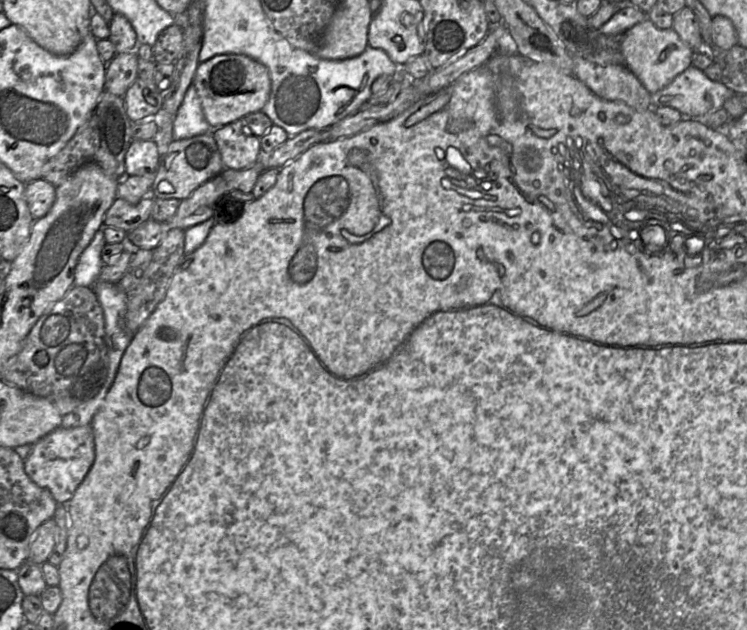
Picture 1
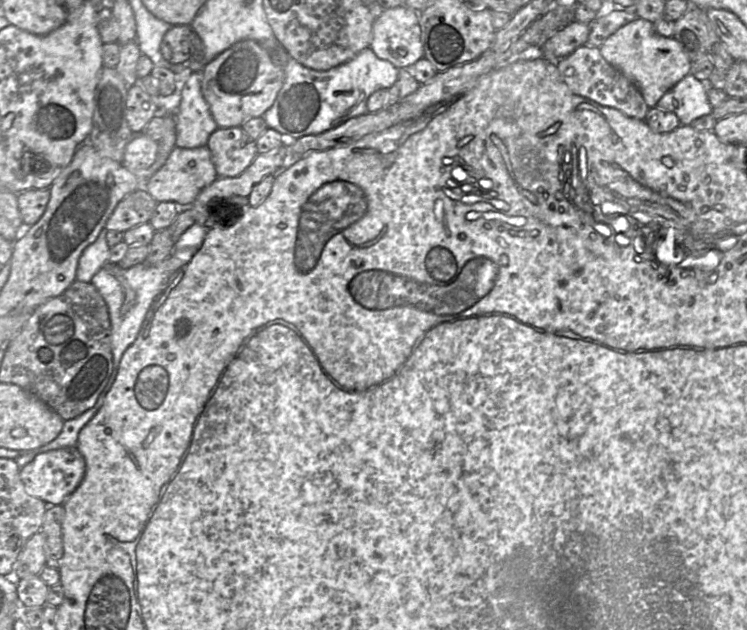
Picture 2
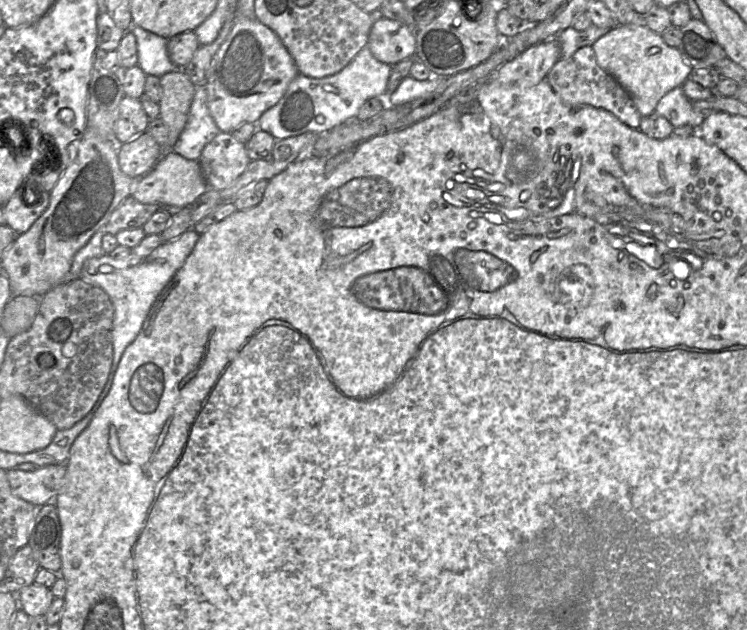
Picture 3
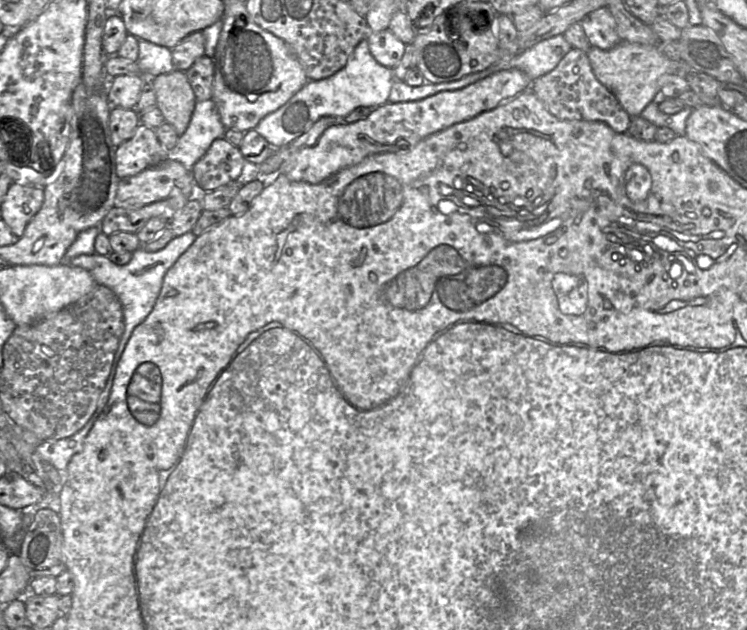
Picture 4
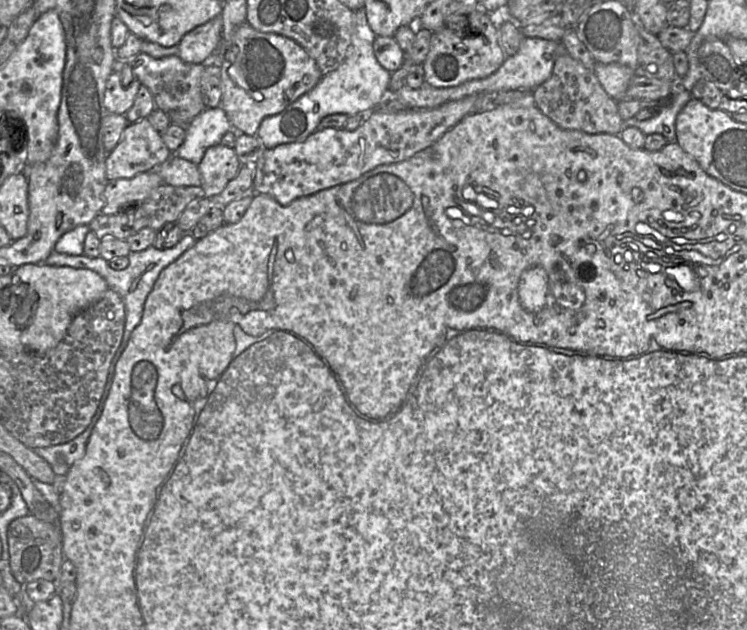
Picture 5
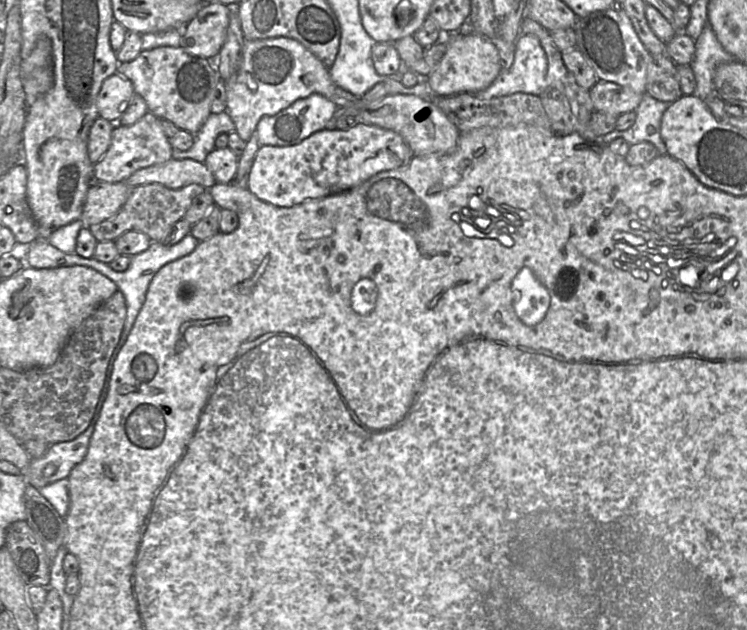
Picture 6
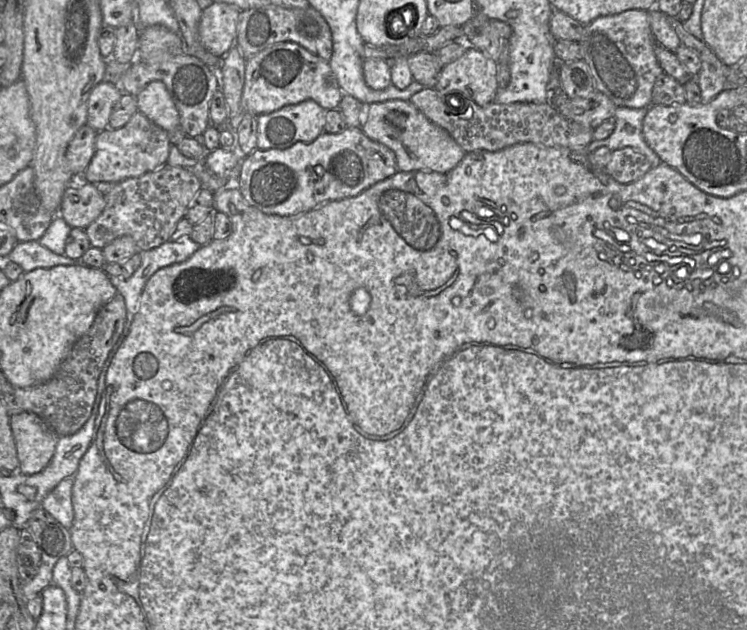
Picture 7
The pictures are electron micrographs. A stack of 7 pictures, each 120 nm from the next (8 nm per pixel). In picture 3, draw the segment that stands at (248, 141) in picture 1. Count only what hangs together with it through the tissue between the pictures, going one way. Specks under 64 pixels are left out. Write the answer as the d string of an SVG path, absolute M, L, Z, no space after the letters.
M220 132L215 136L198 159L208 188L217 191L230 187L250 161L245 144L236 140L231 132Z

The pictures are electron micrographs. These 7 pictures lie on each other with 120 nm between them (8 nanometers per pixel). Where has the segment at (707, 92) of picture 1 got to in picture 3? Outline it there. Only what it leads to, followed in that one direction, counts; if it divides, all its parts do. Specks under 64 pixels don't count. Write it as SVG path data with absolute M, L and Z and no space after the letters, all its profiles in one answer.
M681 86L666 93L654 112L667 119L674 128L681 126L698 128L706 117L693 109L692 102L685 96Z

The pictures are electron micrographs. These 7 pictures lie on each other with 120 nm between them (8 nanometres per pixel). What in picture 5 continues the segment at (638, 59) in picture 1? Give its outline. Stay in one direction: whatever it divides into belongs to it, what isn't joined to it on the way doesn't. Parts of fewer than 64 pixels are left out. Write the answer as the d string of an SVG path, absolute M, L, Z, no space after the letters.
M596 62L594 73L607 94L617 103L626 99L630 80L636 76L635 70L618 63Z

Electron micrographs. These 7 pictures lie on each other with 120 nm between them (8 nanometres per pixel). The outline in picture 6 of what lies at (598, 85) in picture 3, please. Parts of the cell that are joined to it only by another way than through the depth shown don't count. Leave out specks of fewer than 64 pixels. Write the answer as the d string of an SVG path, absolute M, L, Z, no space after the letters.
M526 18L520 26L520 35L524 34L536 36L547 56L546 88L540 94L540 99L550 120L553 132L556 135L578 133L586 141L599 141L600 137L595 137L589 130L589 121L594 112L589 90L577 84L573 74L566 68L562 59L562 52L555 45L549 32L531 18Z

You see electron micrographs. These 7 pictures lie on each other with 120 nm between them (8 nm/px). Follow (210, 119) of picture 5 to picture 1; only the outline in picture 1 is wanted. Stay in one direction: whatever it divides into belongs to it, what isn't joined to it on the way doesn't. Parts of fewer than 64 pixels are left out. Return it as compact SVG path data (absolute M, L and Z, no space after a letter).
M195 85L188 88L177 114L174 116L173 139L183 140L212 131L206 120Z

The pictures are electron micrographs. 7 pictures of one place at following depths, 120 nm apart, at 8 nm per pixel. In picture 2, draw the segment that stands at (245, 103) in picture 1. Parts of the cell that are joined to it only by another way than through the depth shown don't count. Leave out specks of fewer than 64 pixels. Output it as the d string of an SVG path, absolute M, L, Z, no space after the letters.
M255 40L240 41L213 60L206 63L201 70L201 89L210 112L219 128L242 126L249 118L262 117L274 104L285 80L285 66L290 58L287 51L280 45L277 49L269 49Z

